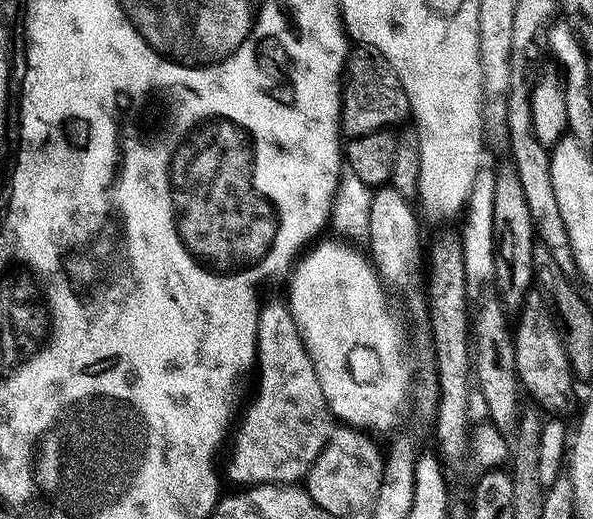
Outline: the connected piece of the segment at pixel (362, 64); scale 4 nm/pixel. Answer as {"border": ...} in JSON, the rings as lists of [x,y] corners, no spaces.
{"border":[[[356,45],[350,51],[345,71],[342,133],[356,138],[369,132],[388,129],[392,125],[393,116],[401,110],[395,102],[400,102],[401,108],[402,105],[407,106],[409,102],[409,96],[405,96],[405,88],[399,83],[399,77],[386,61],[380,60],[378,50],[371,46]]]}

